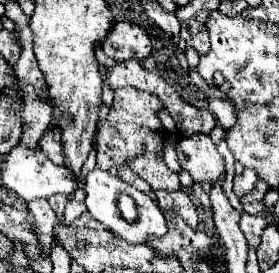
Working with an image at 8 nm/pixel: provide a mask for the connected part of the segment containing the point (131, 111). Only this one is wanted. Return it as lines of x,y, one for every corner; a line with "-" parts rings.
124,87
124,89
116,89
114,91
114,101
112,101
112,109
108,113
108,117
104,121
98,123
98,131
96,131
96,159
98,159
98,169
112,169
112,167
120,167
122,163
128,163
146,183
150,183
152,189
166,189
166,191
178,191
180,189
180,181
178,175
172,173
166,165
164,159
158,157
158,153
162,153
162,127
158,121
158,111
162,109
162,101
156,95
150,95
146,91
136,91
134,87

